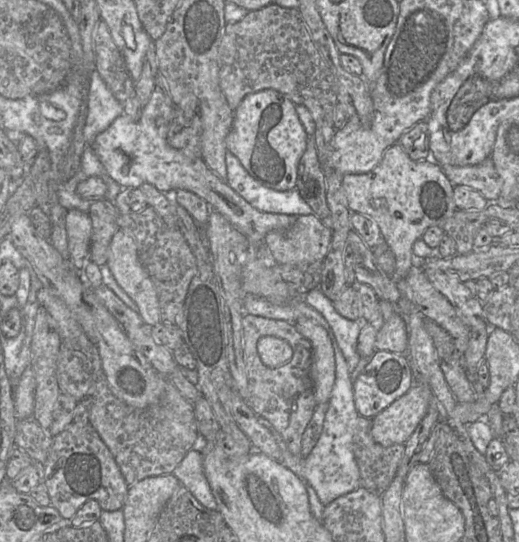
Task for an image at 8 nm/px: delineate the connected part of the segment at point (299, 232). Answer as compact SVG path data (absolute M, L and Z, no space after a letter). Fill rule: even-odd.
M315 214L301 215L286 230L270 231L264 243L277 264L311 264L323 261L332 240L332 230Z

